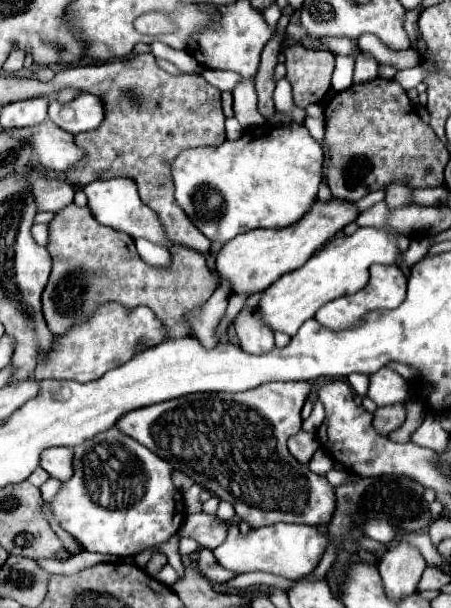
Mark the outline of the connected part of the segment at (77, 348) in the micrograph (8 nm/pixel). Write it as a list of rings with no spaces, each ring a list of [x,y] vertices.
[[[116,302],[102,304],[88,322],[80,322],[64,336],[58,336],[50,354],[46,354],[36,366],[36,380],[58,378],[58,380],[76,380],[76,382],[92,382],[102,378],[108,370],[126,364],[140,342],[148,346],[156,346],[166,340],[164,324],[156,318],[150,308],[138,306],[134,310],[126,310]]]

